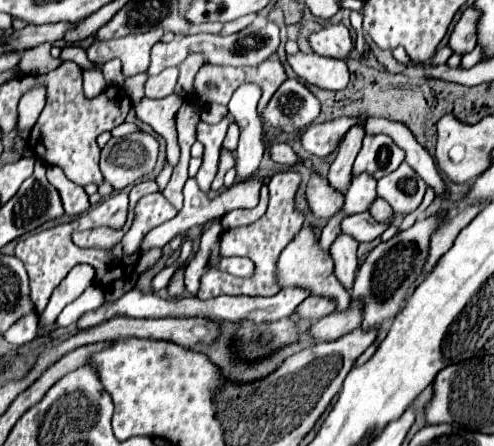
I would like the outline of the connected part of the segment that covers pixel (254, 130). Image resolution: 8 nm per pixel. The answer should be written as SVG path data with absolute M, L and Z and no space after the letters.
M242 84L228 102L228 110L240 128L240 144L236 150L236 170L240 180L254 174L264 156L262 120L256 110L260 97L261 90L256 84Z

